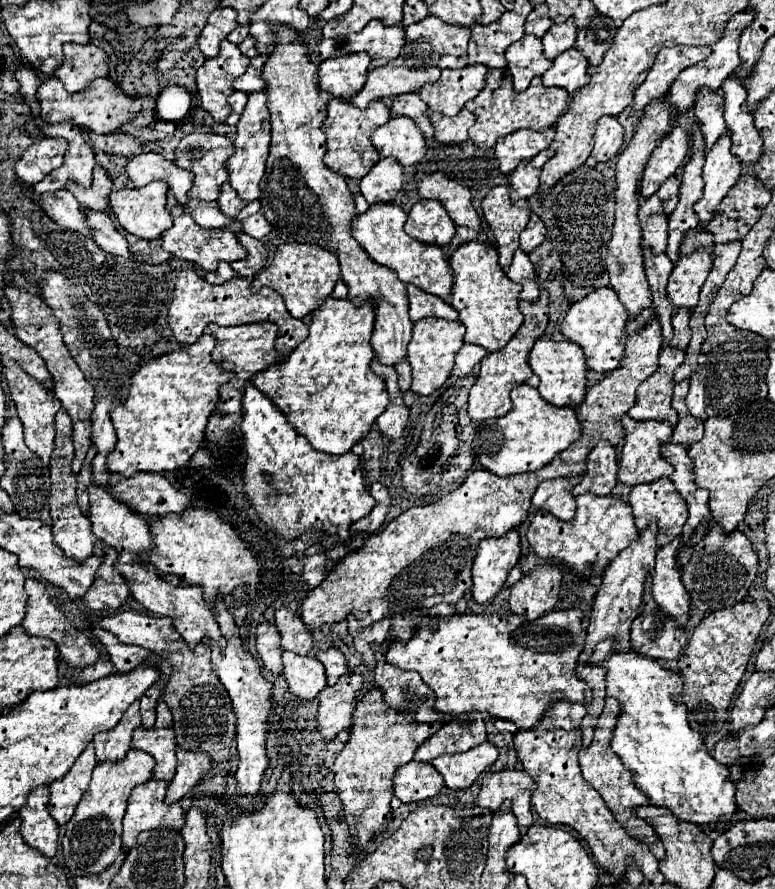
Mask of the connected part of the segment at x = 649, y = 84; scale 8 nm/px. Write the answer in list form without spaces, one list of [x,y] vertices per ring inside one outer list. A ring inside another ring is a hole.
[[[672,46],[672,48],[662,48],[658,52],[656,62],[650,68],[646,80],[636,88],[632,108],[634,110],[644,110],[652,100],[664,98],[668,94],[668,88],[676,80],[676,76],[684,68],[704,60],[708,56],[708,52],[712,52],[710,46]]]

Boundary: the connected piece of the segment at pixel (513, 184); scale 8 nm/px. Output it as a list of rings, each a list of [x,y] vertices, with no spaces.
[[[542,150],[538,156],[534,156],[530,162],[520,162],[518,168],[508,176],[510,188],[516,194],[516,198],[530,198],[540,188],[540,170],[546,160],[552,158],[552,150]]]

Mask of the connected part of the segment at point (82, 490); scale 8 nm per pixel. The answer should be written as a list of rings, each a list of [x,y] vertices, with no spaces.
[[[90,448],[86,458],[84,458],[84,464],[82,464],[82,470],[80,470],[80,476],[76,478],[78,480],[78,506],[82,510],[82,514],[88,516],[88,508],[90,508],[90,502],[88,502],[88,488],[92,484],[92,458],[96,456],[96,448]]]

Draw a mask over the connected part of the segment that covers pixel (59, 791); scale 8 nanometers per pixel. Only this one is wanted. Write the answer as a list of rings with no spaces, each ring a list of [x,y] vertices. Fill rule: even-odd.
[[[88,744],[88,748],[80,754],[80,760],[76,760],[76,764],[70,768],[70,772],[48,786],[50,788],[50,814],[60,826],[72,818],[76,804],[80,802],[84,790],[90,784],[90,774],[94,766],[96,766],[94,748],[92,744]]]

